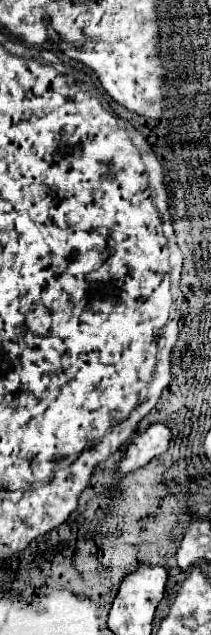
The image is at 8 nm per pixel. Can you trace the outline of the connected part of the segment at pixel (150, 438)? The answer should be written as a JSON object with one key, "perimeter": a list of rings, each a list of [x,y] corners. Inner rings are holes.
{"perimeter":[[[151,424],[151,428],[147,428],[143,434],[139,434],[131,444],[127,454],[119,460],[119,476],[145,466],[151,458],[155,458],[157,454],[165,452],[171,440],[171,432],[169,428],[165,428],[163,424]]]}

